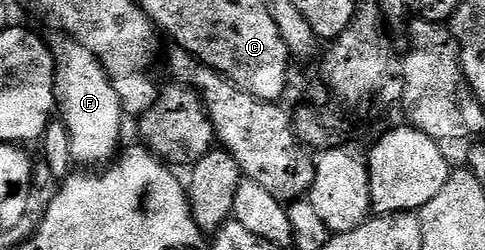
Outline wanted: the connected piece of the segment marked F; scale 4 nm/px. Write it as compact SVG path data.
M53 39L50 44L52 56L56 59L56 99L59 115L72 139L73 157L79 163L81 160L84 166L107 165L121 147L120 127L126 121L124 107L120 105L108 72L98 58L77 40L59 39Z

